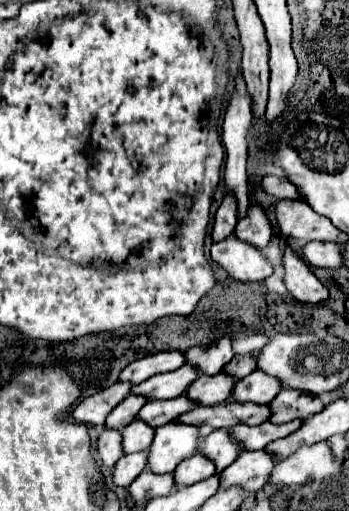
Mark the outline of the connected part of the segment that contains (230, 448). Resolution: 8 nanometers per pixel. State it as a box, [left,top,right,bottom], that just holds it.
[202,430,240,472]

